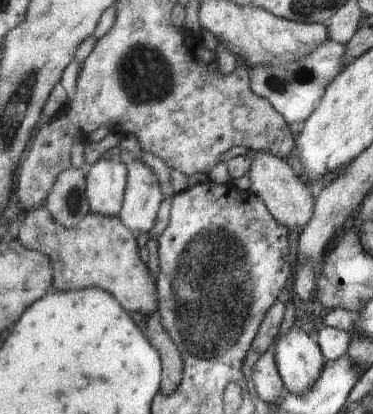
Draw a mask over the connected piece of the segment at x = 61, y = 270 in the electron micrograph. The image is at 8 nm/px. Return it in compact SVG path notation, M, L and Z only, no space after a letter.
M48 209L30 210L25 214L17 241L28 250L35 250L52 258L53 286L68 292L83 288L107 290L124 310L152 316L158 310L157 290L148 276L146 264L138 256L138 244L132 232L124 226L119 216L92 214L89 210L82 222L68 228L57 223Z

